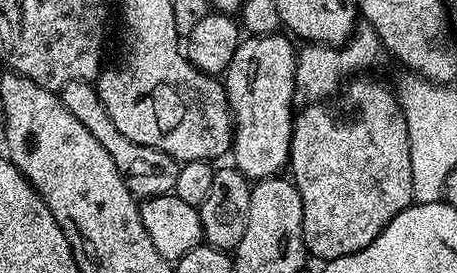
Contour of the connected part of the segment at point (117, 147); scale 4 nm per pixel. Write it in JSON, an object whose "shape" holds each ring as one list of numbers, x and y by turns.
{"shape":[[92,81,69,82,61,89,61,99,65,110,69,110,69,114,73,114,73,118,77,118,77,122,81,122,81,126,85,126,85,130,89,130,89,134,93,134,93,138,97,138,101,146,105,146,105,151,109,158,113,158,125,186,129,186,135,197,145,201,152,196,174,193,180,161,161,150,153,150,153,146,141,146,133,142,133,138,125,138,125,134,117,130,113,118,109,118,109,110,105,110,99,97,99,89]]}

